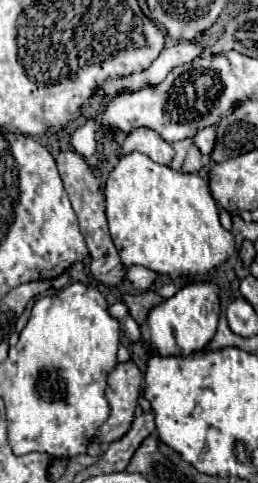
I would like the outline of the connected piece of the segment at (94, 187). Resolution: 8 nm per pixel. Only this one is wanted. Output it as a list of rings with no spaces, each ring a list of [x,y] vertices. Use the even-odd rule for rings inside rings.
[[[62,152],[56,158],[64,188],[68,192],[68,198],[72,202],[72,208],[80,222],[80,232],[86,240],[86,246],[90,250],[90,274],[96,276],[104,284],[118,284],[124,278],[124,268],[120,262],[120,256],[112,244],[112,238],[108,234],[106,226],[106,212],[104,212],[104,196],[100,192],[100,180],[92,172],[92,168],[86,164],[86,160],[76,152]]]

